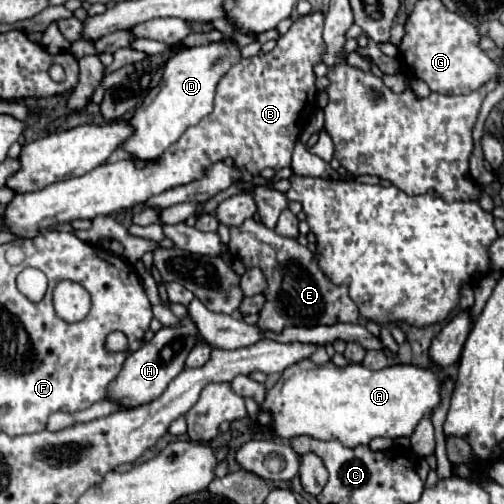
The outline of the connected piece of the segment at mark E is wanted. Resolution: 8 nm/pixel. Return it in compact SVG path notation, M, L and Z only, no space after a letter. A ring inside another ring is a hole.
M246 219L240 227L230 227L230 245L228 251L234 259L240 259L246 269L258 267L268 287L264 291L266 303L260 309L260 317L256 327L260 331L282 331L286 327L316 327L316 325L332 325L332 323L356 323L358 307L348 297L348 289L334 285L318 267L314 253L300 245L296 239L282 237L274 229L264 227L254 219Z

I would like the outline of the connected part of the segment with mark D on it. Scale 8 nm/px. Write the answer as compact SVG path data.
M210 43L200 47L180 49L164 67L164 75L158 85L144 97L142 105L130 117L134 133L120 145L136 159L158 159L168 145L180 139L180 135L204 119L212 111L214 89L222 75L240 61L240 47L236 43Z

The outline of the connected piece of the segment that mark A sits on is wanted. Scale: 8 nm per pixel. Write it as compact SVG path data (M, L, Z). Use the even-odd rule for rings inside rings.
M304 359L292 367L288 367L276 385L266 391L264 403L260 405L260 411L268 411L272 417L272 435L278 439L294 439L300 435L308 435L312 439L320 441L340 441L344 447L358 447L368 445L374 437L410 437L418 425L418 421L434 411L440 403L440 385L442 381L436 377L432 369L422 369L416 365L390 365L382 371L366 369L364 365L346 365L336 367L332 361L326 365L316 367L310 359Z

